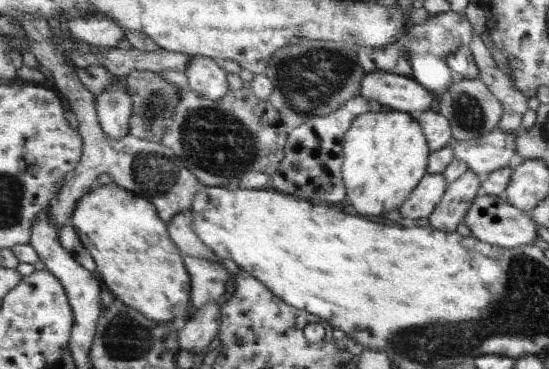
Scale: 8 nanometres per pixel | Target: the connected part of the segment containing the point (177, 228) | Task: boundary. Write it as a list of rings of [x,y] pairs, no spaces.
[[[191,209],[189,211],[181,211],[171,220],[166,221],[170,231],[170,237],[178,245],[179,250],[184,256],[198,256],[207,260],[221,262],[221,259],[211,250],[207,244],[201,240],[201,237],[194,229],[194,216]]]

